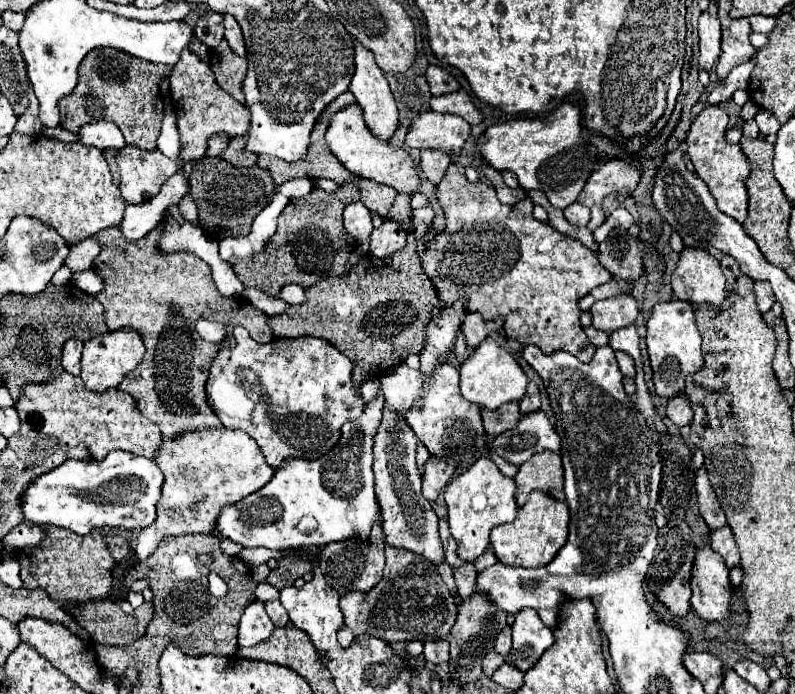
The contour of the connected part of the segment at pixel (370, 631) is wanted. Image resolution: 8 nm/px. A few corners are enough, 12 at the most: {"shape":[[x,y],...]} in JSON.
{"shape":[[386,546],[382,582],[340,596],[340,646],[434,642],[456,602],[422,556]]}

